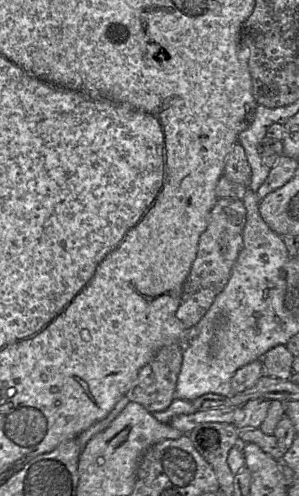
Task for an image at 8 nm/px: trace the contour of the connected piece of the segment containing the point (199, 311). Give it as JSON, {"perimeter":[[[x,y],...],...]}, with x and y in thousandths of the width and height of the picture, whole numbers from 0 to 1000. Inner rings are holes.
{"perimeter":[[[729,399],[712,415],[689,464],[669,474],[656,520],[615,569],[592,641],[629,661],[652,659],[696,629],[726,595],[756,577],[783,530],[813,498],[823,421],[806,401]]]}

